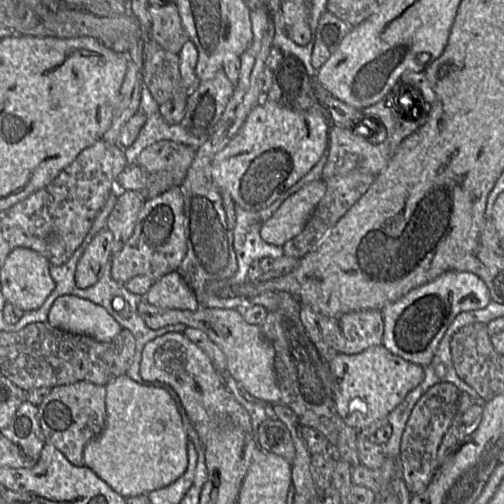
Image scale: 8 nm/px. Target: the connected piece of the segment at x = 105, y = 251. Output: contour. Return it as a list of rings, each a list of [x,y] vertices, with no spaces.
[[[107,227],[93,237],[77,263],[75,282],[78,287],[90,287],[100,279],[106,263],[111,260],[112,245],[113,235]]]

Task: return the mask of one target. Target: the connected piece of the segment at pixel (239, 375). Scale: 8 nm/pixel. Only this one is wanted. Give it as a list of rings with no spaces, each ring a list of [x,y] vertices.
[[[145,299],[138,304],[137,311],[151,329],[177,323],[201,329],[225,353],[228,369],[238,384],[258,399],[270,404],[280,403],[281,392],[274,368],[274,347],[265,338],[260,326],[246,322],[240,311],[201,306],[195,311],[169,309],[151,305]]]

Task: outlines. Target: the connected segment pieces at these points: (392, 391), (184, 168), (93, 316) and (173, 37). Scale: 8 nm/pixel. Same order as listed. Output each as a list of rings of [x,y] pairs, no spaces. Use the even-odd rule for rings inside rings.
[[[379,344],[357,354],[337,354],[330,362],[330,375],[337,414],[346,425],[359,431],[387,417],[423,381],[424,369]]]
[[[161,140],[146,147],[135,163],[149,173],[148,181],[144,189],[135,191],[141,192],[145,200],[148,200],[162,194],[172,187],[181,186],[194,160],[195,154],[196,149],[169,140]]]
[[[69,294],[59,296],[53,302],[48,323],[64,331],[88,335],[101,342],[111,341],[122,329],[100,304]]]
[[[175,4],[149,6],[151,36],[166,51],[179,54],[189,40]]]

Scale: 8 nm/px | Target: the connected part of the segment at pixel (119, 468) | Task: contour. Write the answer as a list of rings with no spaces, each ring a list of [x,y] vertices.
[[[123,374],[106,384],[106,420],[102,431],[85,446],[84,465],[124,498],[147,495],[179,478],[188,465],[189,437],[176,401],[162,387],[140,384]]]

